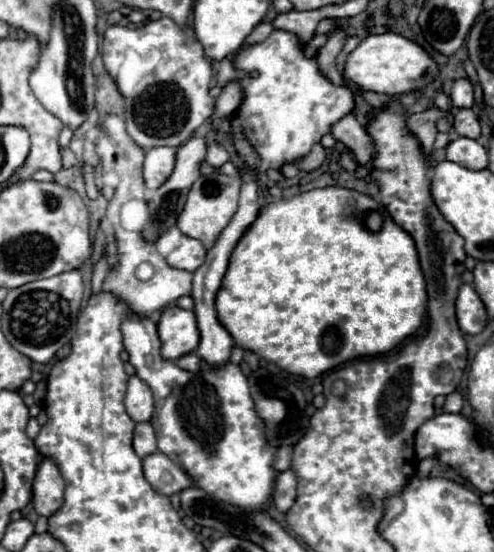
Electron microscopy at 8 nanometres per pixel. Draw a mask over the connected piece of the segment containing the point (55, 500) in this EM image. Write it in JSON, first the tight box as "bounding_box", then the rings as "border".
{"bounding_box":[33,457,63,517],"border":[[[43,457],[33,477],[33,507],[39,515],[49,517],[55,513],[63,503],[63,477],[59,473],[57,463],[53,459]]]}

